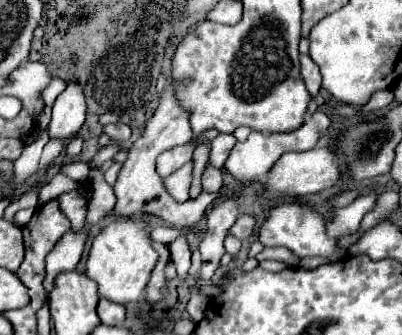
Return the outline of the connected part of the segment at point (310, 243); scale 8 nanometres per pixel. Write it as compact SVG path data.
M284 204L274 208L266 222L260 226L258 240L264 246L284 246L294 252L298 258L306 256L332 256L336 252L336 240L326 234L326 218L310 208L302 208L298 204Z

